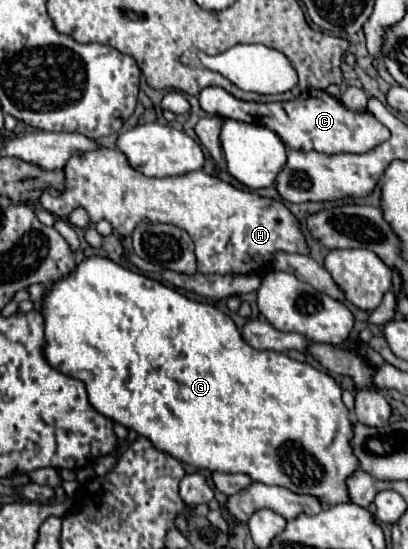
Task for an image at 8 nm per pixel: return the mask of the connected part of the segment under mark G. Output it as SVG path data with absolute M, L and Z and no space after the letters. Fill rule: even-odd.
M91 256L91 258L83 260L73 274L69 274L67 278L53 284L53 288L45 296L43 316L45 316L45 350L43 350L43 354L45 354L47 362L53 368L61 370L63 374L81 380L87 386L91 406L99 414L149 438L157 450L163 450L167 454L171 454L173 458L177 458L179 462L191 464L201 470L211 470L211 472L217 470L217 472L227 472L227 474L239 472L239 474L247 474L251 480L261 480L263 484L277 484L277 486L289 488L295 494L315 496L323 506L327 506L327 504L335 506L335 504L349 500L347 478L351 478L355 474L355 470L359 468L359 460L351 448L353 422L349 418L347 406L341 400L341 386L335 382L333 376L313 368L311 364L291 360L283 352L275 352L275 350L263 352L263 350L251 348L249 344L245 344L245 340L243 340L239 328L233 324L233 320L227 314L223 314L221 310L217 310L215 306L203 304L203 302L193 302L193 300L185 298L183 294L179 294L177 290L167 288L167 286L163 286L147 276L141 276L137 272L131 272L131 270L127 270L107 258L101 258L101 256Z

